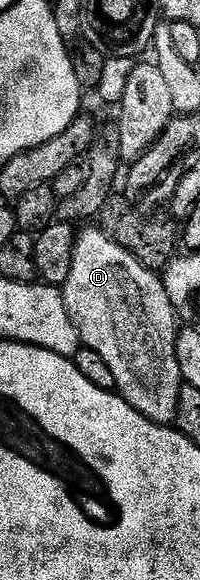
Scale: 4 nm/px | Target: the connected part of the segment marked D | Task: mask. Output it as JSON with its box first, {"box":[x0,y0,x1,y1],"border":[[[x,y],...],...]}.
{"box":[63,227,183,423],"border":[[[85,227],[77,234],[71,259],[71,275],[67,275],[63,292],[67,315],[71,315],[71,323],[82,346],[95,351],[95,355],[99,355],[107,362],[107,367],[111,367],[119,396],[147,419],[158,423],[176,422],[183,384],[181,364],[177,358],[179,318],[165,290],[164,280],[154,270],[139,263],[131,251],[111,240],[101,228]]]}

